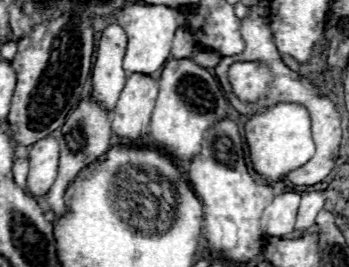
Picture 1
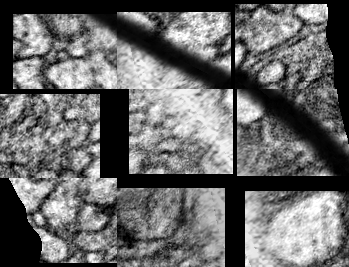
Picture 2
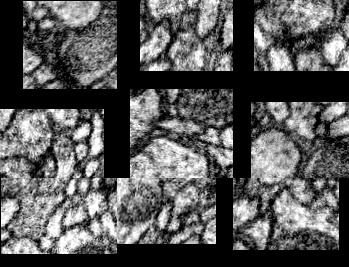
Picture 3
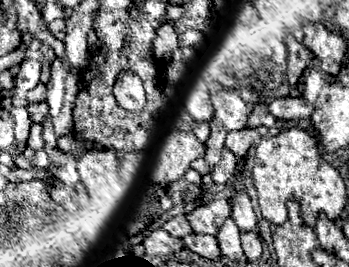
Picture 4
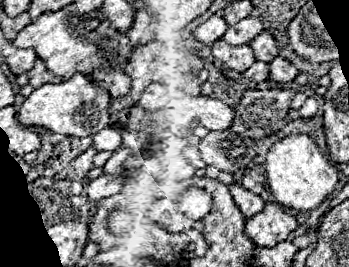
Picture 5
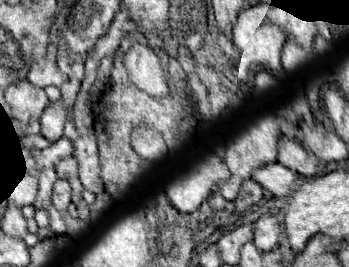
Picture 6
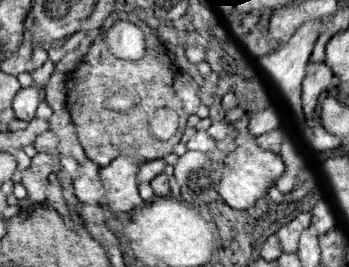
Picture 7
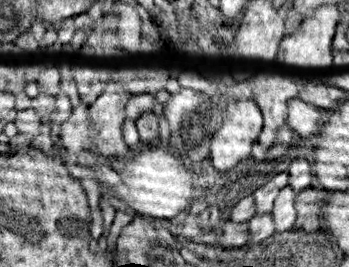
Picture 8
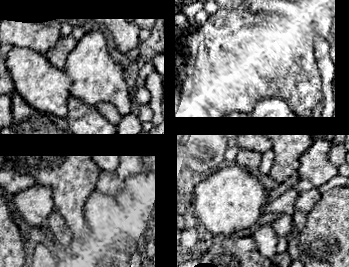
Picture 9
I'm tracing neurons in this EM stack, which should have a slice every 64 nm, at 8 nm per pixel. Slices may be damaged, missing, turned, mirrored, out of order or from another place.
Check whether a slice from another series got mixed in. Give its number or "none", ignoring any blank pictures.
1

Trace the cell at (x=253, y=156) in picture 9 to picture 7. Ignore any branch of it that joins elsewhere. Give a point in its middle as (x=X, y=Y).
(x=160, y=185)

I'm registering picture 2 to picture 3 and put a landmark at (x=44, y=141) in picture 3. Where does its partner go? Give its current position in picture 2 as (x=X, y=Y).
(x=76, y=223)

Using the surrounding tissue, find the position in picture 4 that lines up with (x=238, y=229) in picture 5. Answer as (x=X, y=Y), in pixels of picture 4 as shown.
(x=119, y=141)

